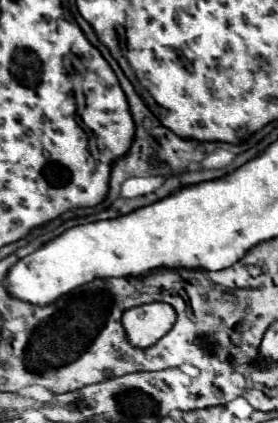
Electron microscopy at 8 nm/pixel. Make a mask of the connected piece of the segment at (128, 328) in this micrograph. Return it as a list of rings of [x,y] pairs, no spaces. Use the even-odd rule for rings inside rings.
[[[165,302],[135,306],[121,316],[121,324],[125,326],[125,336],[129,338],[129,344],[141,350],[161,340],[171,330],[173,322],[175,310]]]

